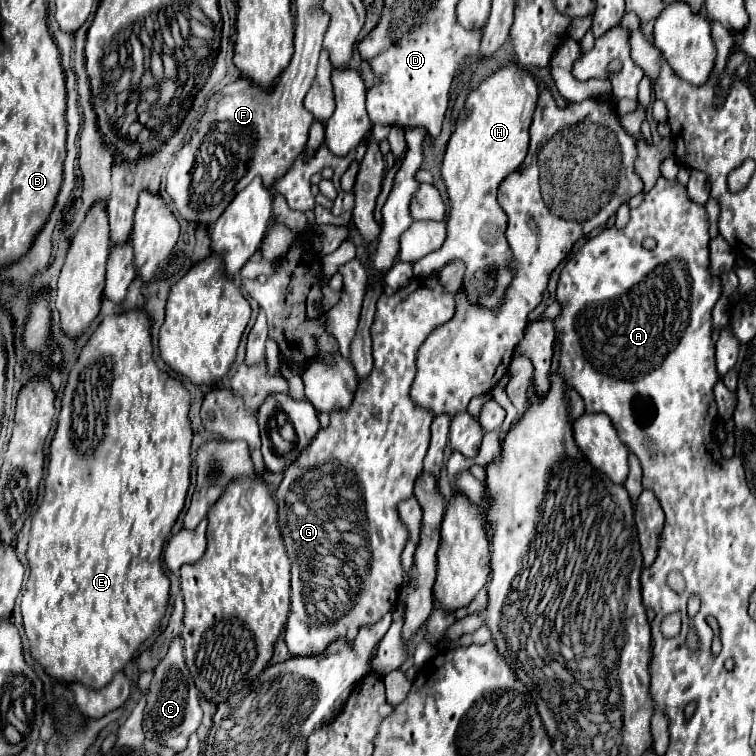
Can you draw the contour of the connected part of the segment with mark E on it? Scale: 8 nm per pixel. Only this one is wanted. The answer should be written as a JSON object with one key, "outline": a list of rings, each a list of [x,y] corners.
{"outline":[[[124,311],[120,315],[104,317],[98,329],[90,335],[88,343],[80,351],[66,383],[64,399],[62,399],[62,411],[58,415],[58,427],[54,433],[54,439],[50,443],[50,457],[48,457],[48,471],[44,479],[44,501],[38,507],[36,515],[32,517],[32,529],[30,529],[30,543],[28,543],[28,565],[30,565],[30,577],[26,583],[26,591],[22,595],[20,611],[24,617],[24,631],[32,645],[32,657],[46,669],[48,675],[74,683],[80,681],[92,689],[104,687],[112,675],[120,669],[124,669],[126,663],[130,663],[144,639],[148,639],[160,619],[166,613],[168,605],[168,589],[170,581],[162,571],[160,555],[166,537],[170,535],[172,525],[176,523],[186,493],[190,487],[190,451],[192,451],[192,429],[188,419],[190,409],[190,393],[184,389],[184,385],[170,377],[166,371],[160,371],[158,365],[152,361],[152,343],[150,343],[150,319],[144,311]]]}

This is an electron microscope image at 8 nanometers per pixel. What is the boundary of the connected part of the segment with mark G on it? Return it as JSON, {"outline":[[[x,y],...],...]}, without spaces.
{"outline":[[[416,277],[408,287],[404,287],[402,291],[396,291],[392,297],[382,295],[376,303],[376,317],[374,317],[374,323],[370,329],[370,333],[372,333],[372,357],[374,357],[372,373],[366,379],[358,379],[358,389],[354,393],[354,401],[350,403],[350,407],[334,409],[330,413],[330,425],[326,429],[320,429],[314,435],[312,443],[284,471],[284,479],[276,491],[276,501],[278,501],[278,523],[280,523],[280,531],[282,531],[282,539],[284,539],[290,563],[292,563],[292,603],[290,603],[286,631],[284,631],[284,641],[286,641],[286,647],[288,647],[292,657],[320,655],[322,651],[326,651],[326,647],[330,643],[334,643],[338,639],[346,639],[348,643],[352,643],[362,627],[372,627],[376,621],[380,621],[382,615],[386,615],[394,609],[394,603],[396,603],[398,591],[400,591],[400,583],[402,583],[400,555],[402,555],[406,541],[408,541],[406,527],[398,519],[398,503],[412,497],[414,483],[422,473],[422,463],[424,463],[428,443],[430,443],[430,423],[434,419],[432,411],[418,407],[410,397],[410,385],[412,385],[414,371],[416,371],[416,353],[418,353],[420,345],[426,341],[426,337],[430,335],[430,331],[438,329],[442,323],[448,323],[454,317],[454,313],[456,313],[454,297],[446,295],[446,291],[442,291],[442,285],[438,283],[436,277],[422,277],[422,279]]]}

